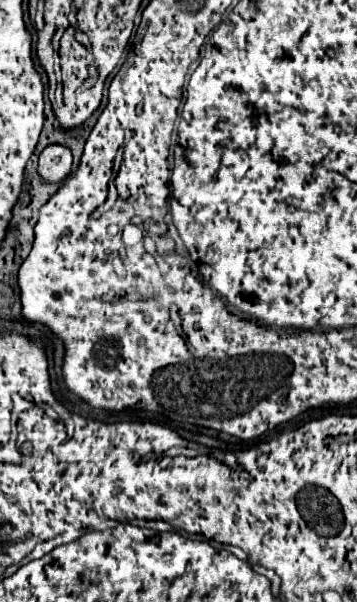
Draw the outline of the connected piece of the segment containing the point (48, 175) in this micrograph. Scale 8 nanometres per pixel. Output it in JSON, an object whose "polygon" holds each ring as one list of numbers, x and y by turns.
{"polygon":[[59,144,47,146,39,155,39,174,49,184,63,182,71,172,71,150]]}

